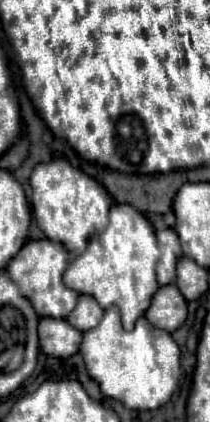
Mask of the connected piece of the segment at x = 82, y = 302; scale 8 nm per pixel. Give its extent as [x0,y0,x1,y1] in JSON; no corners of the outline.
[67,294,103,332]

